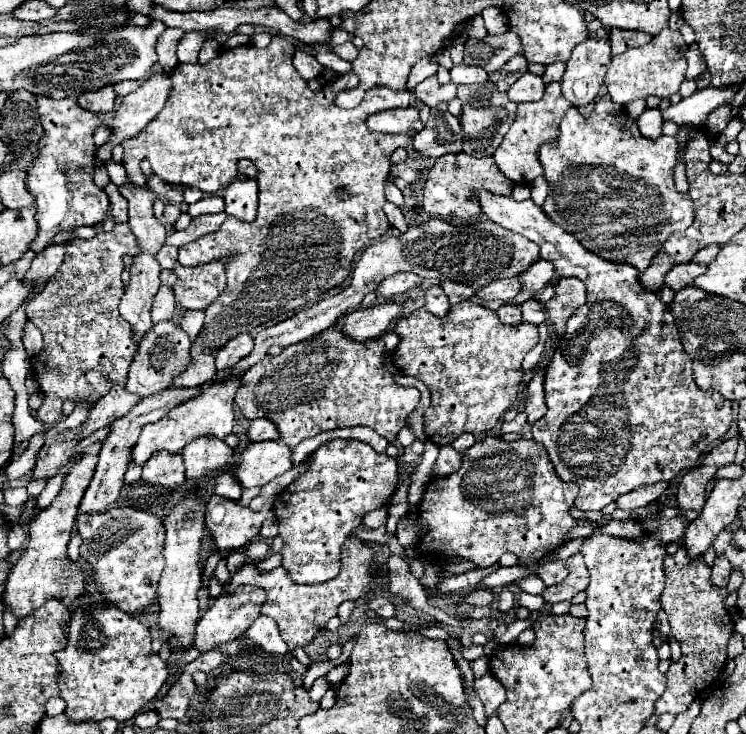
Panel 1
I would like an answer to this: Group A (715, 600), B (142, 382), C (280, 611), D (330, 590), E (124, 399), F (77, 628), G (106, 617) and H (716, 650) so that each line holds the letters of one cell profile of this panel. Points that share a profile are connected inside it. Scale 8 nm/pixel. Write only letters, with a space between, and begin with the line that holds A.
A H
B
C D
E
F G

